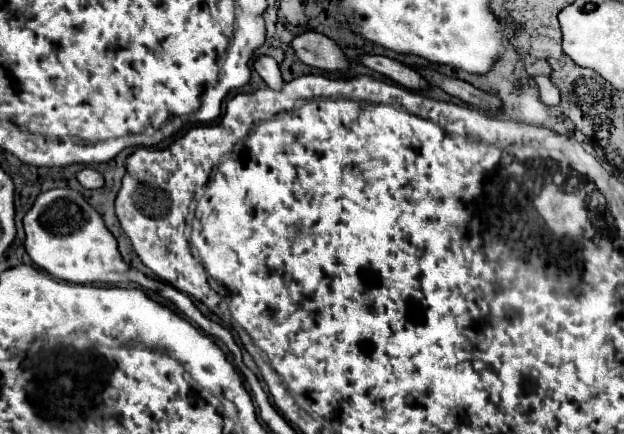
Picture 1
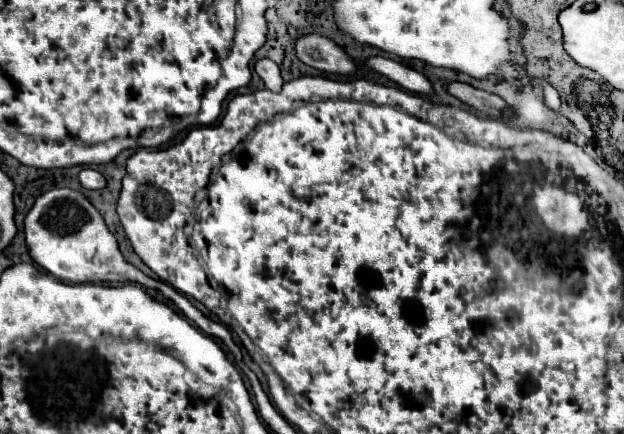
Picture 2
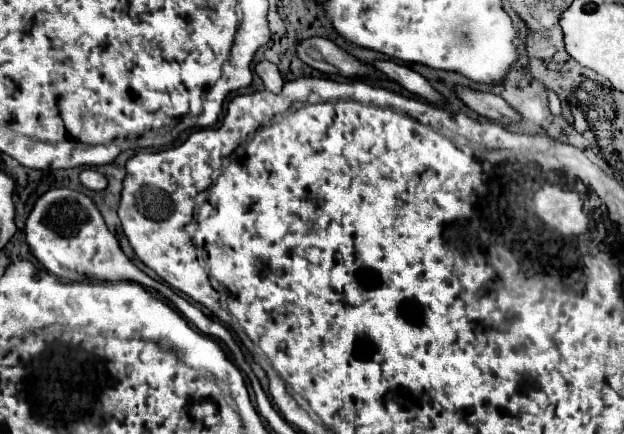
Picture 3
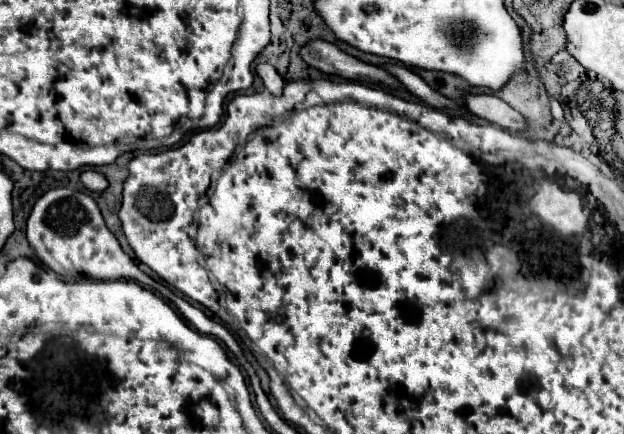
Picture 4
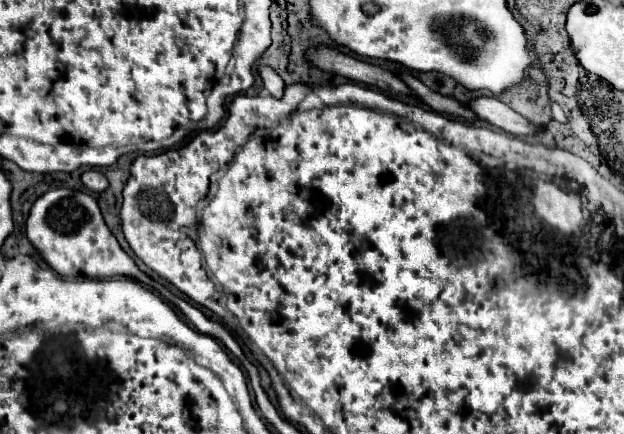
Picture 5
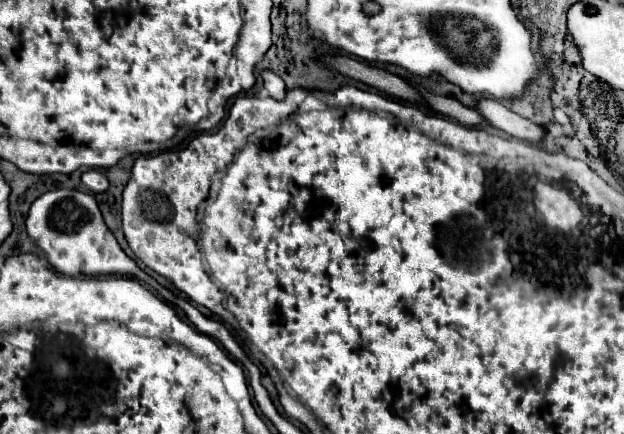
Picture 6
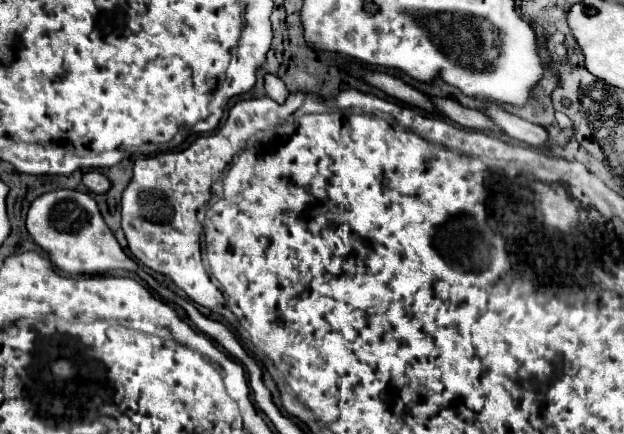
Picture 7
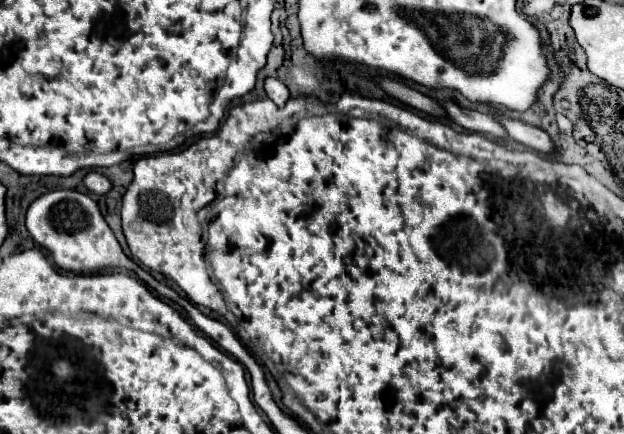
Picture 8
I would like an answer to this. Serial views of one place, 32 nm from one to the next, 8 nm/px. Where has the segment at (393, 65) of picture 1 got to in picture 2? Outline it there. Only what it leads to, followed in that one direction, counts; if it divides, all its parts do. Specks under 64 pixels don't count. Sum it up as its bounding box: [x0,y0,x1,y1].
[364,56,432,96]

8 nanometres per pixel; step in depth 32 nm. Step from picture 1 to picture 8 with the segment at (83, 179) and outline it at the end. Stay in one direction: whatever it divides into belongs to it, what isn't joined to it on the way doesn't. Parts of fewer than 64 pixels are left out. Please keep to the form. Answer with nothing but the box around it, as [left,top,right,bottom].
[84,172,112,194]

